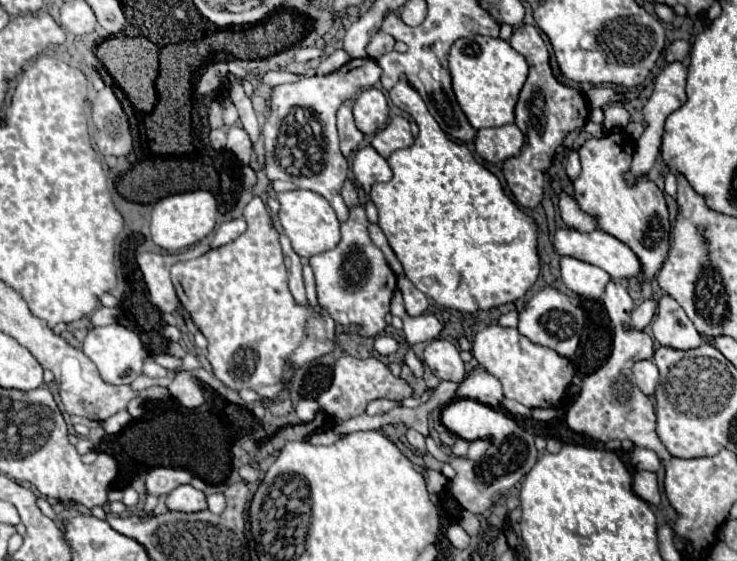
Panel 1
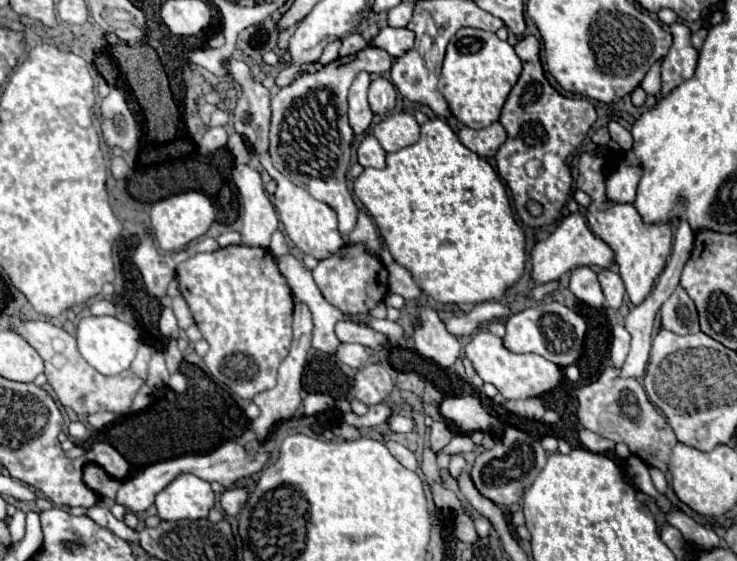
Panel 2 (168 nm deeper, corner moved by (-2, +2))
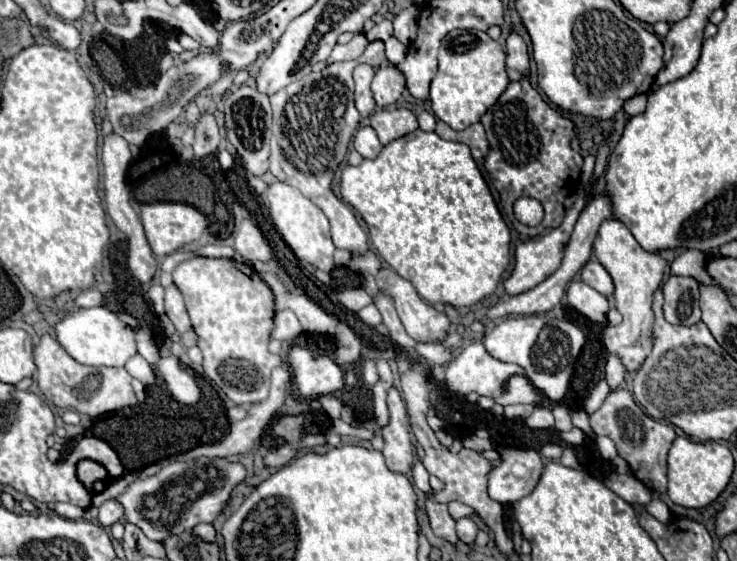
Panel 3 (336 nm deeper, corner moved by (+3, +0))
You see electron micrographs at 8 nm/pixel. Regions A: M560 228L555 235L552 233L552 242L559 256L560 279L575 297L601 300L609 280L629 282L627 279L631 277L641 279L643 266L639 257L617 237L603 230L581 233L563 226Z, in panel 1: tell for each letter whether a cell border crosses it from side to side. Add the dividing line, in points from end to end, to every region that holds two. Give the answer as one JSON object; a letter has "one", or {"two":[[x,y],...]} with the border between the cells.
{"A":{"two":[[559,257],[561,255],[574,256],[595,264],[602,268],[609,275],[610,279]]}}

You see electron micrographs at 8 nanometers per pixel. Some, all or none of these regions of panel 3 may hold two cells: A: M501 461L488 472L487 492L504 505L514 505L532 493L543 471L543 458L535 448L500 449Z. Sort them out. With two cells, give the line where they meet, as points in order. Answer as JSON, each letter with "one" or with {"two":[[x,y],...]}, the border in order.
{"A":"one"}

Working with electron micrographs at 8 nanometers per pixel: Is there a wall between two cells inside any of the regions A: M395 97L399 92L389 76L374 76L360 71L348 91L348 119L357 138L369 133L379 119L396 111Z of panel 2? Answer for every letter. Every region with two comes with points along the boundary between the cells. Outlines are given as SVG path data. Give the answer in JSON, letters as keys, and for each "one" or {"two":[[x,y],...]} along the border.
{"A":{"two":[[374,76],[368,86],[367,100],[370,110],[375,117]]}}

